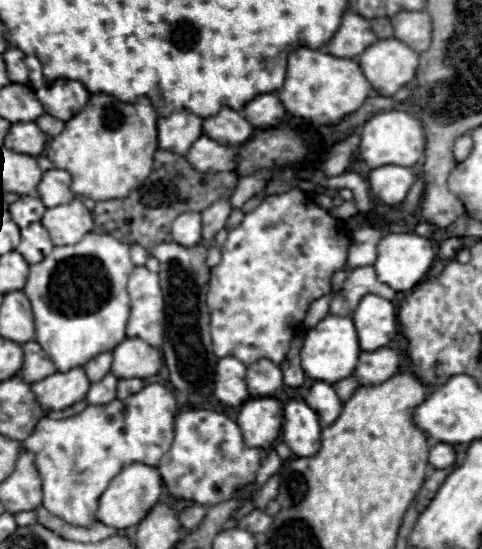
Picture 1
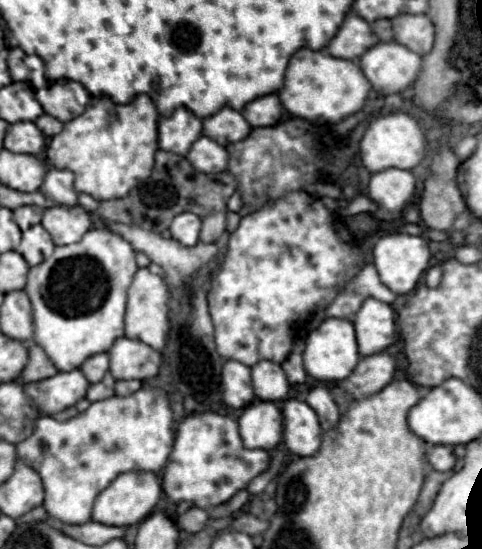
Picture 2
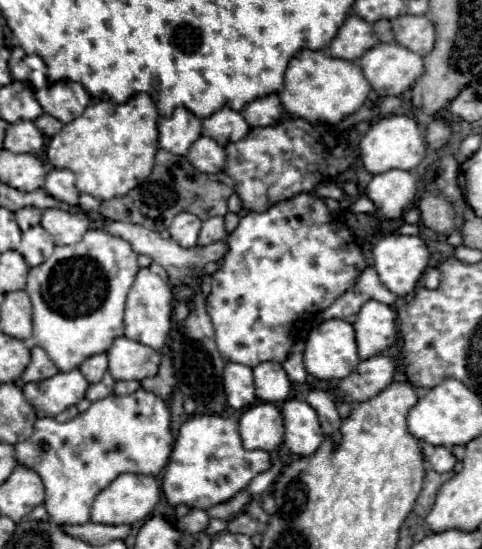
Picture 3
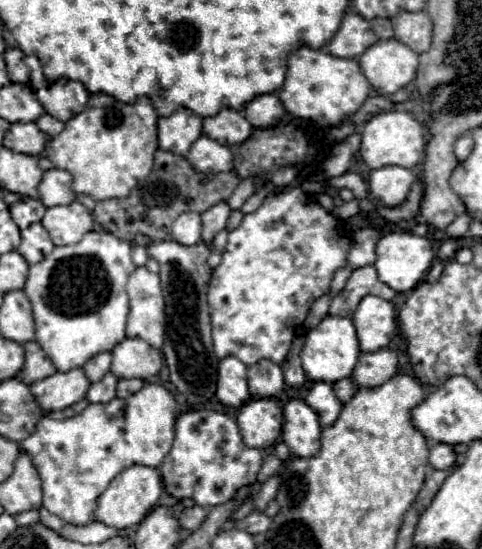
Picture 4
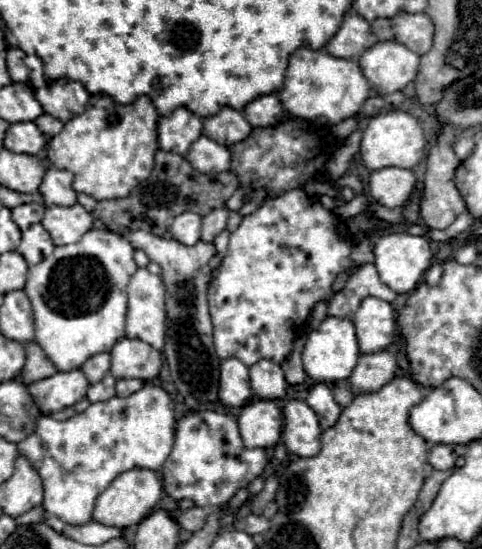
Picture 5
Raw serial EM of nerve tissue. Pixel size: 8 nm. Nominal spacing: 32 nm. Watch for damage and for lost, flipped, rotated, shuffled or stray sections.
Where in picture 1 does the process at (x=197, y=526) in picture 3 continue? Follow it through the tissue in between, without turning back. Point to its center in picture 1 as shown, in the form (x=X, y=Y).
(x=191, y=517)

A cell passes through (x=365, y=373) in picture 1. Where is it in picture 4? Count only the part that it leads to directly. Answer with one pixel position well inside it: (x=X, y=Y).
(x=373, y=369)

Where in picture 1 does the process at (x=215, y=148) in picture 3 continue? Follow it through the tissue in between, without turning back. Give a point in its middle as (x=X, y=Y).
(x=206, y=156)

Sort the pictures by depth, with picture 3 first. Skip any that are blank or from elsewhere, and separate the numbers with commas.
3, 2, 5, 4, 1

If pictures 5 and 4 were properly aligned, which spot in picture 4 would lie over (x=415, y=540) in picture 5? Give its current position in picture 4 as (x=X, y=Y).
(x=415, y=540)

